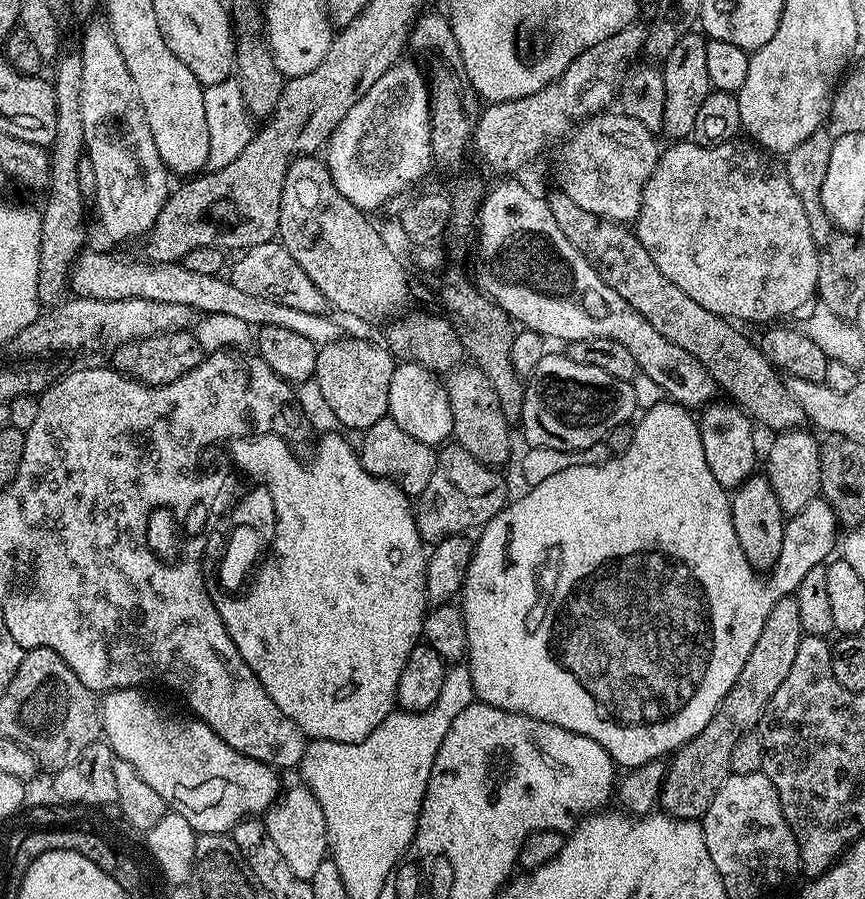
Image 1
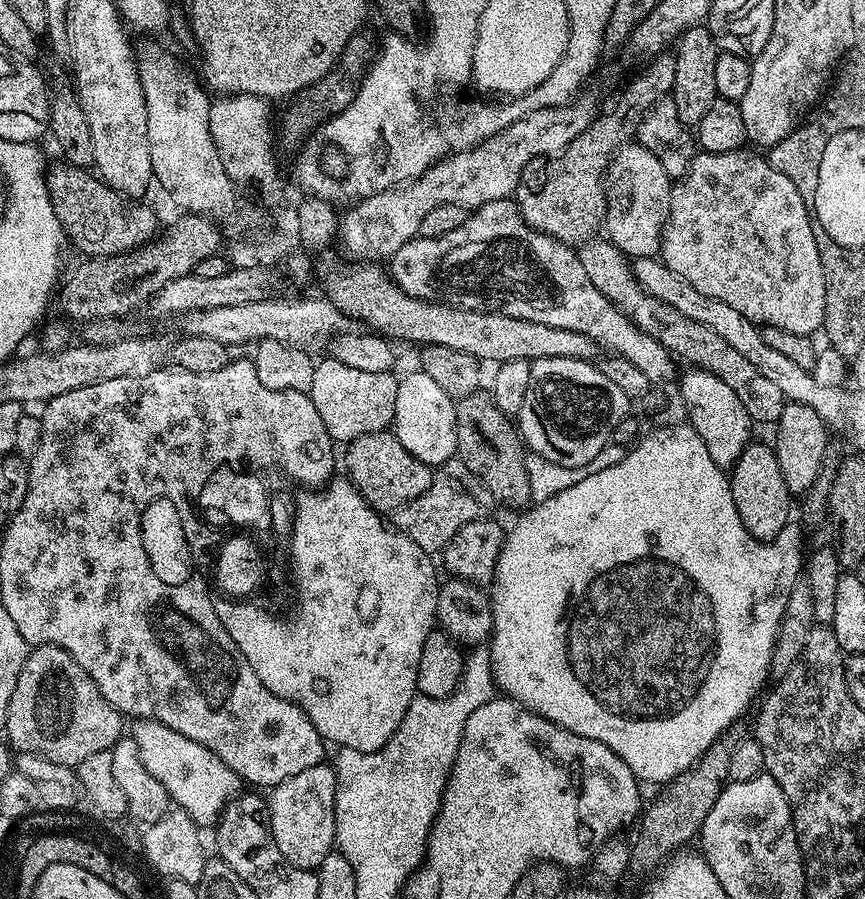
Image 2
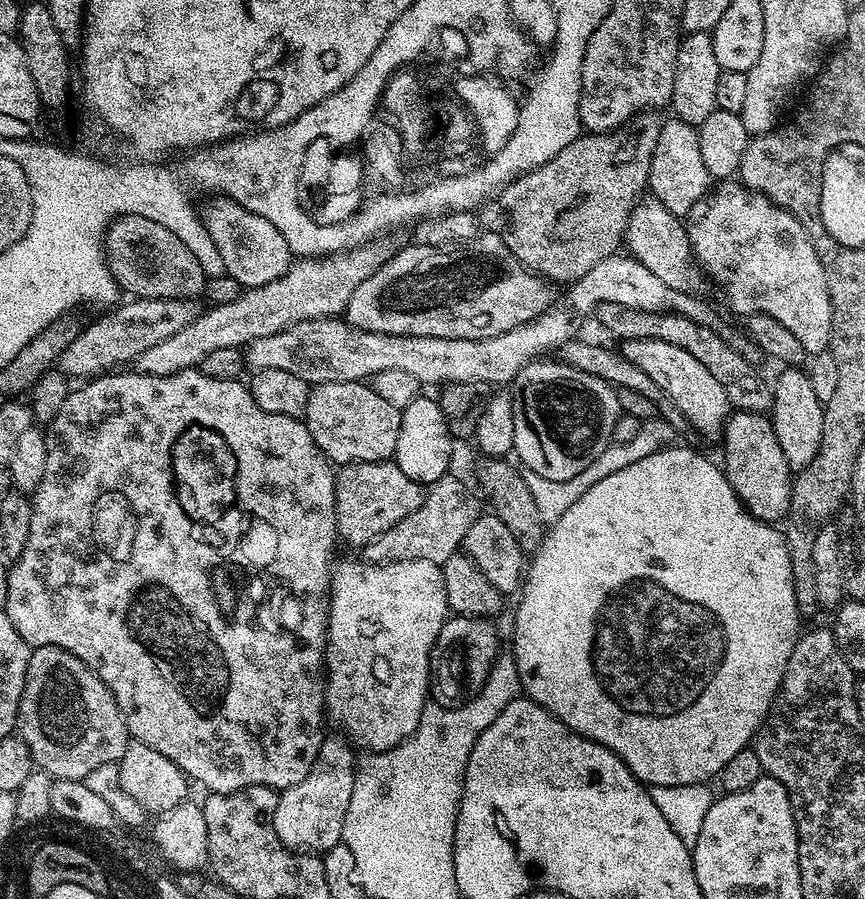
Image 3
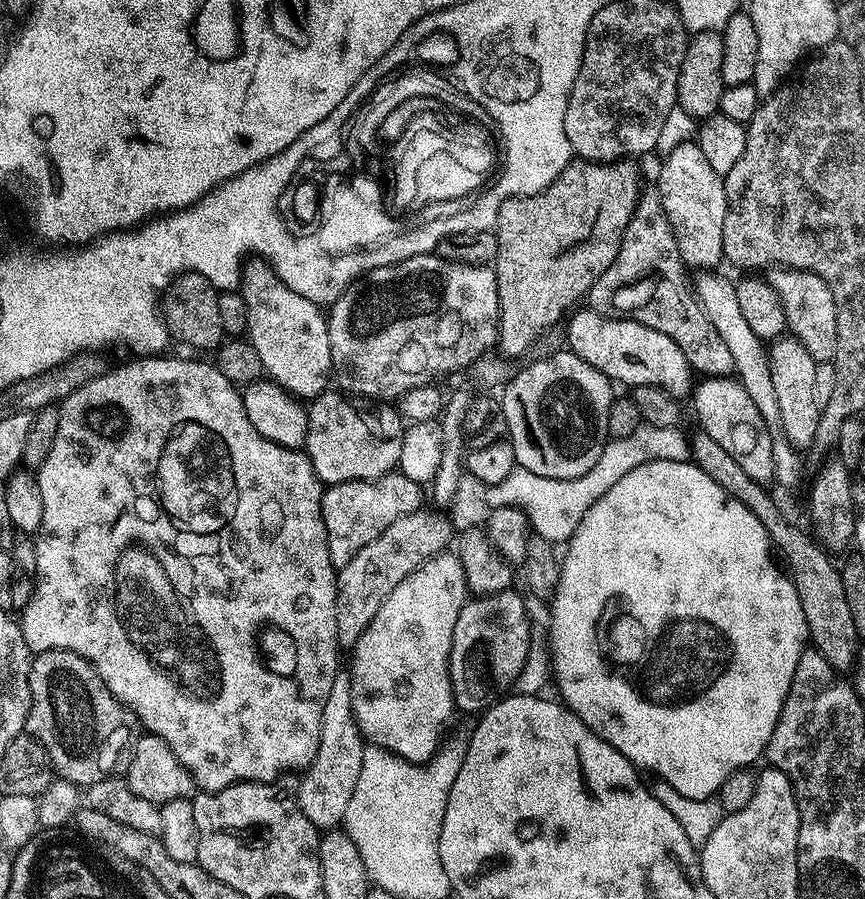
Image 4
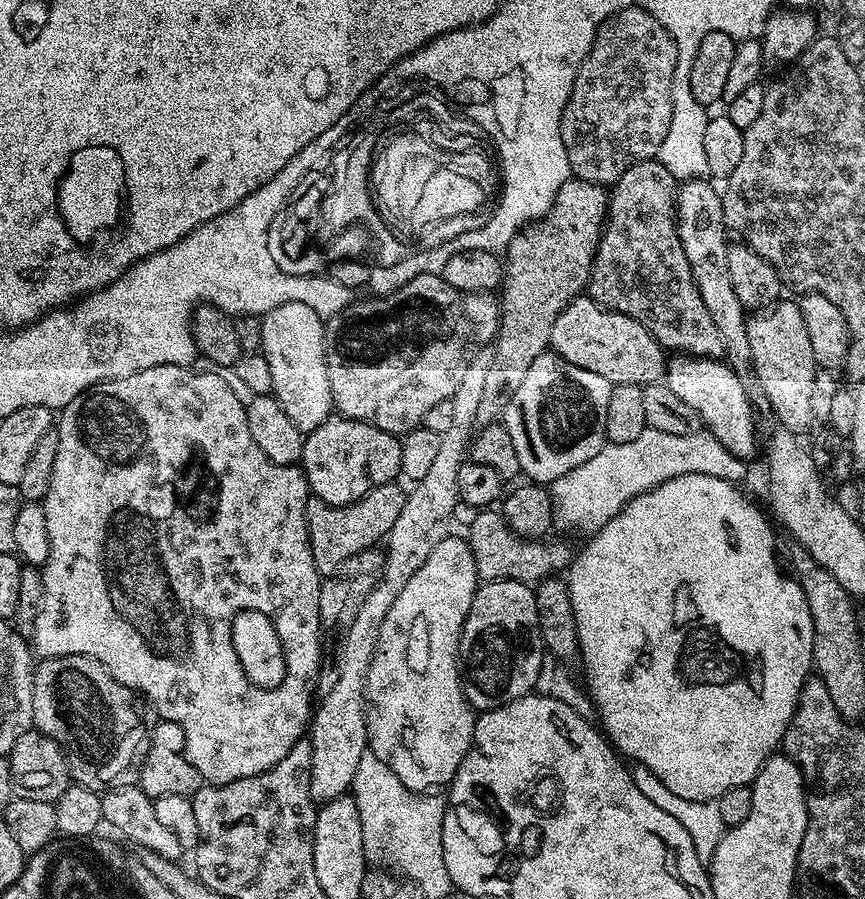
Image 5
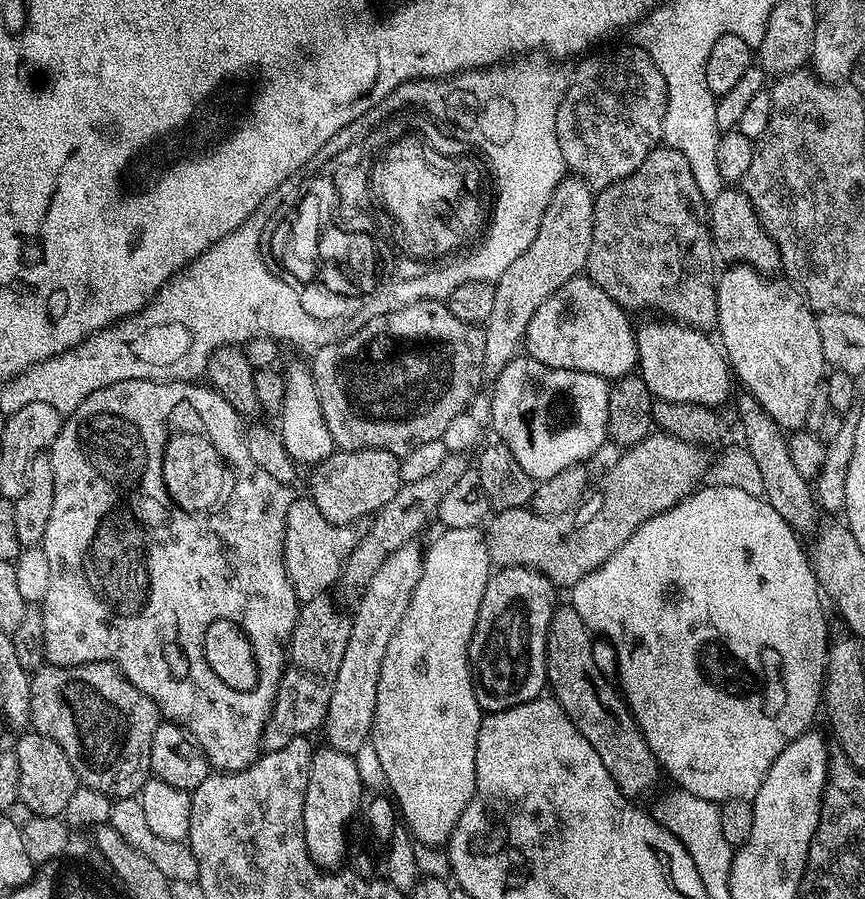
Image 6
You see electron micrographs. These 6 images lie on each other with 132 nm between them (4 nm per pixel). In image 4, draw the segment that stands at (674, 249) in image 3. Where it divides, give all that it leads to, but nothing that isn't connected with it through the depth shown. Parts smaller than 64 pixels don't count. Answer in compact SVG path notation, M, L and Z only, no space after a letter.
M704 270L699 273L700 276L694 280L694 291L697 300L699 300L706 318L714 322L714 330L718 330L722 342L726 342L730 355L734 358L735 379L750 394L754 406L758 406L758 414L766 422L766 426L773 434L780 432L780 415L778 414L778 397L774 391L774 381L770 379L770 362L768 361L768 348L765 341L750 330L750 325L746 323L742 309L738 306L738 294L736 293L736 284L728 281L726 277L719 276L719 271Z

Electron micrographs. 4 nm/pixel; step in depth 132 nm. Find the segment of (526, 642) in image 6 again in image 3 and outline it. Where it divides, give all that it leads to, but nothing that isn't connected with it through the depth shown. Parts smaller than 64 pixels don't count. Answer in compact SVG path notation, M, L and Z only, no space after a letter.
M449 615L430 654L428 691L431 699L444 708L457 708L482 690L498 653L500 636L491 619L483 616Z

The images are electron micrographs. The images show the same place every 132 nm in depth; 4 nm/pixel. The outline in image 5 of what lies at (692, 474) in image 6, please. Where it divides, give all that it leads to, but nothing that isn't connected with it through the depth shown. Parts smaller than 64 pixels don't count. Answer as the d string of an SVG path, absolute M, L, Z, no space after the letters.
M480 510L475 513L472 525L466 531L466 539L474 554L476 575L481 581L517 580L532 586L537 582L559 573L565 567L564 548L560 544L544 544L540 540L526 540L506 523L496 510Z

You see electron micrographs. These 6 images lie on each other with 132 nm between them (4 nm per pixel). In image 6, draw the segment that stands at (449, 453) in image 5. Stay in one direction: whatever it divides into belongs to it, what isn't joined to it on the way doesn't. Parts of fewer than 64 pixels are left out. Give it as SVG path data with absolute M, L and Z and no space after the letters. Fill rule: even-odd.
M565 178L554 190L550 206L546 206L546 214L542 214L538 234L534 234L534 242L530 242L526 254L514 258L514 262L506 266L506 274L494 281L494 306L490 318L482 325L486 338L485 377L494 378L502 374L504 367L516 359L530 326L530 318L534 318L534 310L538 310L538 306L558 290L558 286L570 282L587 269L595 205L593 189L587 182ZM412 541L390 554L377 573L359 595L356 612L353 611L350 639L346 654L342 654L342 666L338 666L338 678L334 678L334 690L330 694L330 706L322 725L327 747L354 754L358 746L369 743L374 722L374 710L378 702L378 674L382 674L382 658L390 638L394 636L398 622L406 612L415 586L421 578L423 549Z

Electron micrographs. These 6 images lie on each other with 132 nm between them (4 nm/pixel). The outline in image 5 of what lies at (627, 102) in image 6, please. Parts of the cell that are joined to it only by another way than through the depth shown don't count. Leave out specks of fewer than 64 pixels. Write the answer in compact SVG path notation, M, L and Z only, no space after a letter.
M627 8L609 16L598 30L590 54L582 62L564 107L560 133L572 176L591 184L611 186L630 166L659 157L662 138L670 130L672 99L670 90L676 69L676 43L655 18L641 8Z

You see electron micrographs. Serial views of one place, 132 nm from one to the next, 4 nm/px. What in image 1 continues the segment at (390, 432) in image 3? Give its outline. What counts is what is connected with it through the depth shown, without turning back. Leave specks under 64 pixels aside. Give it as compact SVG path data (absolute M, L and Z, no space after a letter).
M341 338L317 351L314 385L321 398L332 407L338 423L363 430L388 416L390 378L396 365L397 361L383 343Z

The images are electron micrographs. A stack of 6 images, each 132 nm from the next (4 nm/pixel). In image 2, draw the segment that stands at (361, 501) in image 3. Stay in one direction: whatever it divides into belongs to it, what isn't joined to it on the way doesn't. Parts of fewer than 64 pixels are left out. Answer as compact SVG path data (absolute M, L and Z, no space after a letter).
M385 430L368 434L347 445L342 464L348 467L347 479L359 488L369 506L381 514L391 513L393 510L408 504L414 498L426 494L432 481L433 469L427 464L418 462L402 442L398 442L395 431Z

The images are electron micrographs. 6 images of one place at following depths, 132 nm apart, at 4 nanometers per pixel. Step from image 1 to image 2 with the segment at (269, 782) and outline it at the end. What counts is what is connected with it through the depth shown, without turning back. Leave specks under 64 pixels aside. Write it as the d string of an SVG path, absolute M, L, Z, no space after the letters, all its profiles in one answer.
M136 720L130 739L138 746L146 770L162 782L168 791L168 799L179 811L190 814L190 818L201 826L215 825L220 813L241 791L242 781L230 766L226 766L209 748L198 742L190 742L182 734L162 726L156 720Z

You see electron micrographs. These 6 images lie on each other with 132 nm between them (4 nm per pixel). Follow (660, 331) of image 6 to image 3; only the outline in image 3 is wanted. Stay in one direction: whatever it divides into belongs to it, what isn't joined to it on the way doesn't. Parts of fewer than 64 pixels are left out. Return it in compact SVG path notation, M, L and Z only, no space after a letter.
M733 411L728 417L727 424L724 425L723 444L724 477L736 491L740 503L748 509L755 520L783 521L790 510L794 470L786 462L786 454L782 454L782 446L778 446L778 434L774 434L771 419L759 412Z

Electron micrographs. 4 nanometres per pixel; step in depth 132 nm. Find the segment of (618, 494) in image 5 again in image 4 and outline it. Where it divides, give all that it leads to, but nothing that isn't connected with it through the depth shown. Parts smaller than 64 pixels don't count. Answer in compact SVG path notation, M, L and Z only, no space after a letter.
M641 423L634 434L627 438L609 439L602 454L598 454L598 462L573 480L562 478L542 478L530 470L517 466L502 478L502 482L489 484L483 489L483 496L489 509L519 508L528 518L531 531L537 536L546 538L554 546L563 545L574 534L578 522L586 514L586 510L623 478L638 466L646 462L661 460L662 462L682 462L690 456L690 440L680 433L679 427L650 426Z

